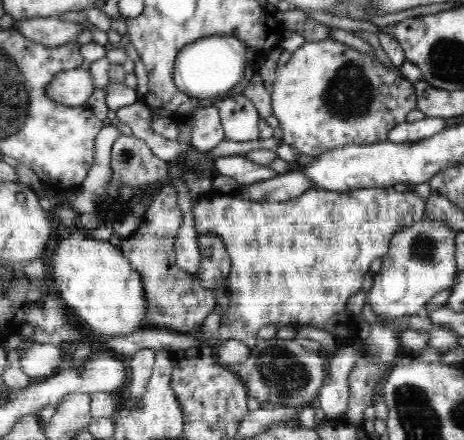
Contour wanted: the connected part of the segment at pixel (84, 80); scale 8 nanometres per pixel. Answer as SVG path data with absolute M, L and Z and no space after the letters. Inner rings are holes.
M75 68L56 74L49 82L44 94L57 104L69 107L86 106L95 90L90 70Z

